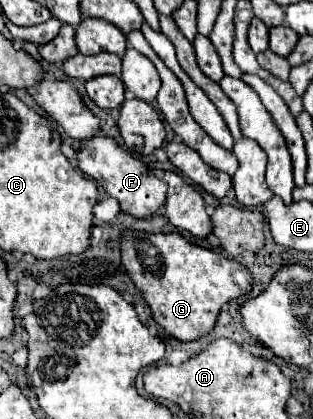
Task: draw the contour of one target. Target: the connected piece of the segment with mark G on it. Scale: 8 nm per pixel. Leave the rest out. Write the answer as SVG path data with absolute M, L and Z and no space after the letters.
M123 230L121 234L121 262L131 278L131 282L141 290L147 306L151 308L153 320L167 330L169 336L173 336L179 342L191 342L201 336L205 336L219 314L219 308L237 296L243 296L245 292L251 290L251 274L249 270L235 262L229 260L221 254L215 254L213 250L207 250L203 246L193 244L189 238L185 238L179 232L171 234L151 234L151 232L141 232L141 230Z

